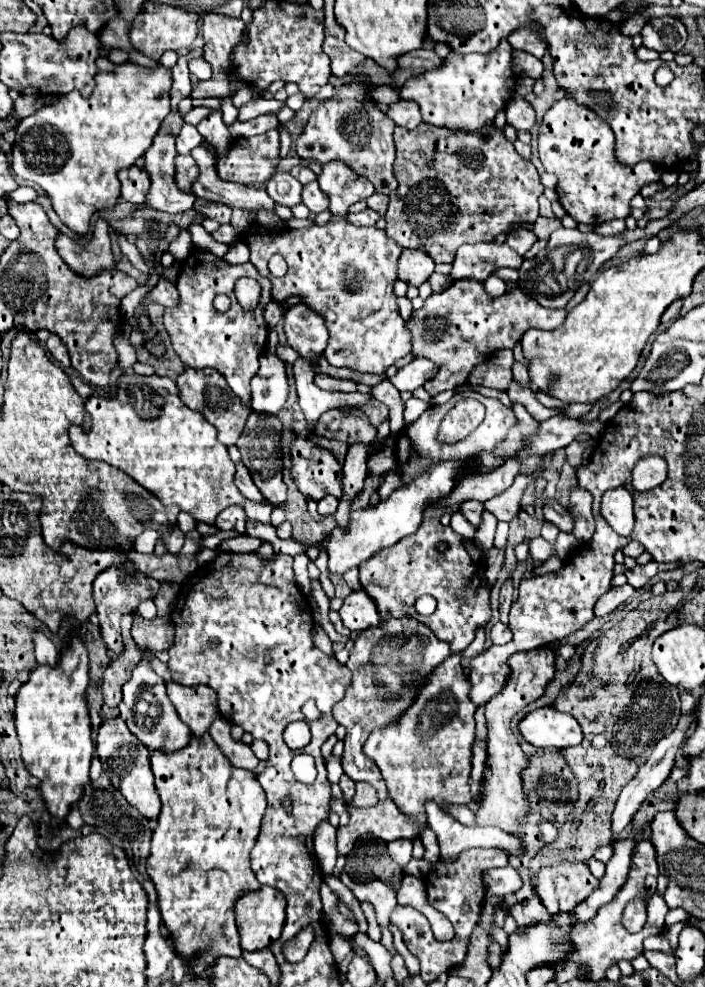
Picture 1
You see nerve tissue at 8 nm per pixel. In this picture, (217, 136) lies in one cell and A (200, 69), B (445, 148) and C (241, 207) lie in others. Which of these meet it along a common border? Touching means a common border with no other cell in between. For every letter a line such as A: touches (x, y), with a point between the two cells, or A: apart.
A: apart
B: apart
C: touches (212, 146)

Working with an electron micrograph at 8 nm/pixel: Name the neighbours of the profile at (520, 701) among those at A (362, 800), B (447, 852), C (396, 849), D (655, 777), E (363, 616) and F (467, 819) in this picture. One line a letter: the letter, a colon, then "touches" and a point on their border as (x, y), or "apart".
A: apart
B: touches (497, 827)
C: apart
D: apart
E: apart
F: touches (475, 816)

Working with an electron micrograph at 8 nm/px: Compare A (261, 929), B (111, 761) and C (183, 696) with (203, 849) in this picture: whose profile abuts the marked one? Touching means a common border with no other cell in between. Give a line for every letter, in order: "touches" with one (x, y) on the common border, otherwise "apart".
A: touches (236, 917)
B: touches (154, 783)
C: touches (198, 736)

